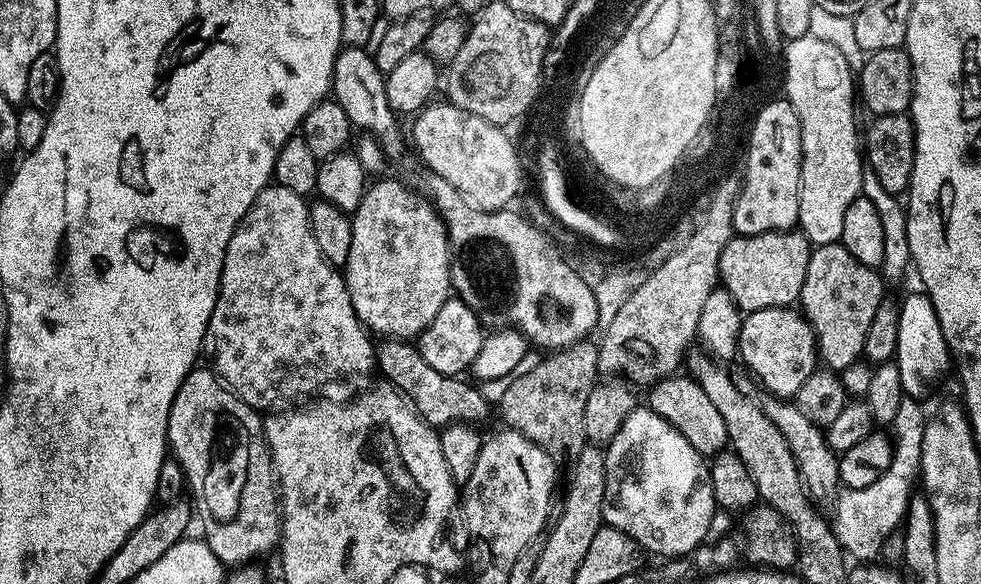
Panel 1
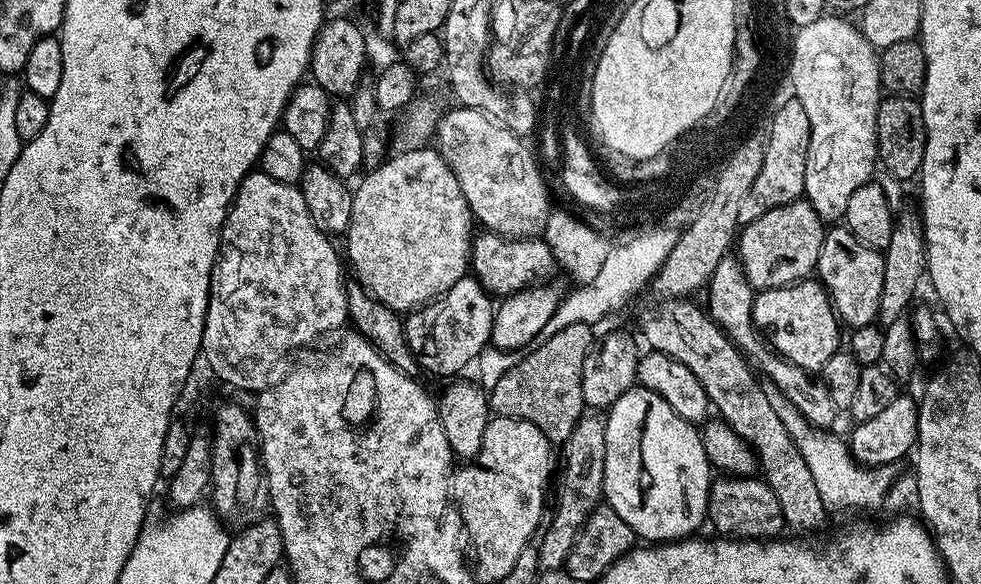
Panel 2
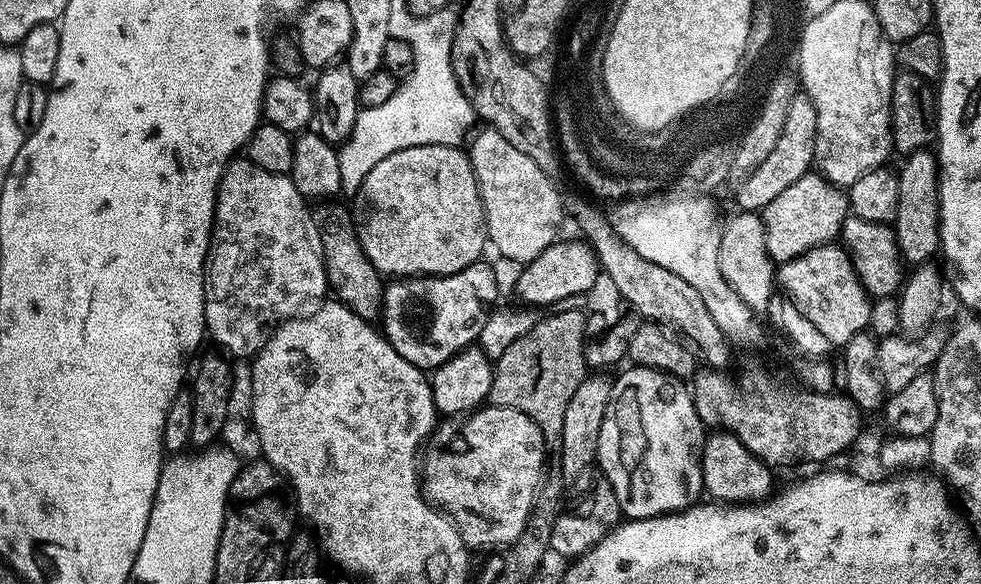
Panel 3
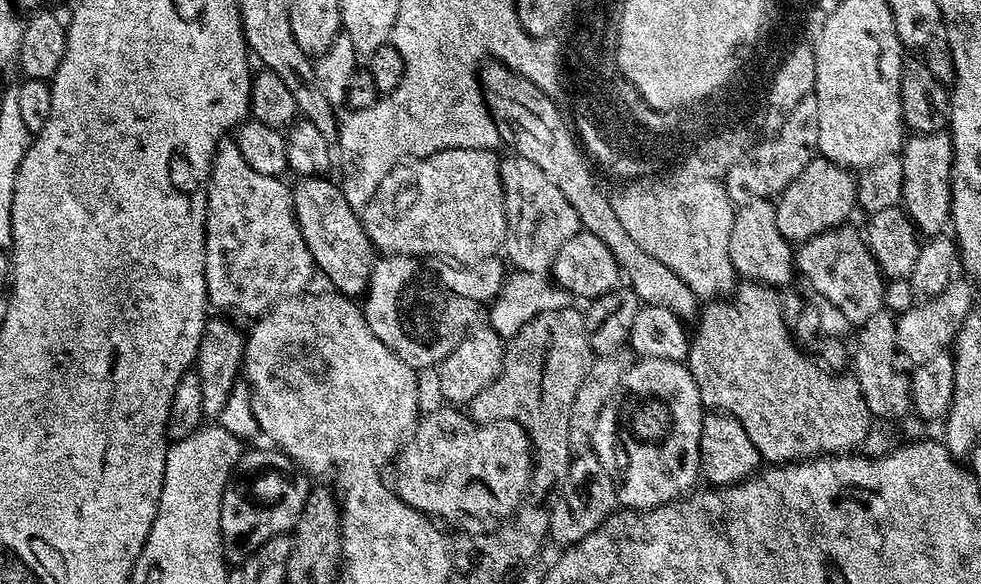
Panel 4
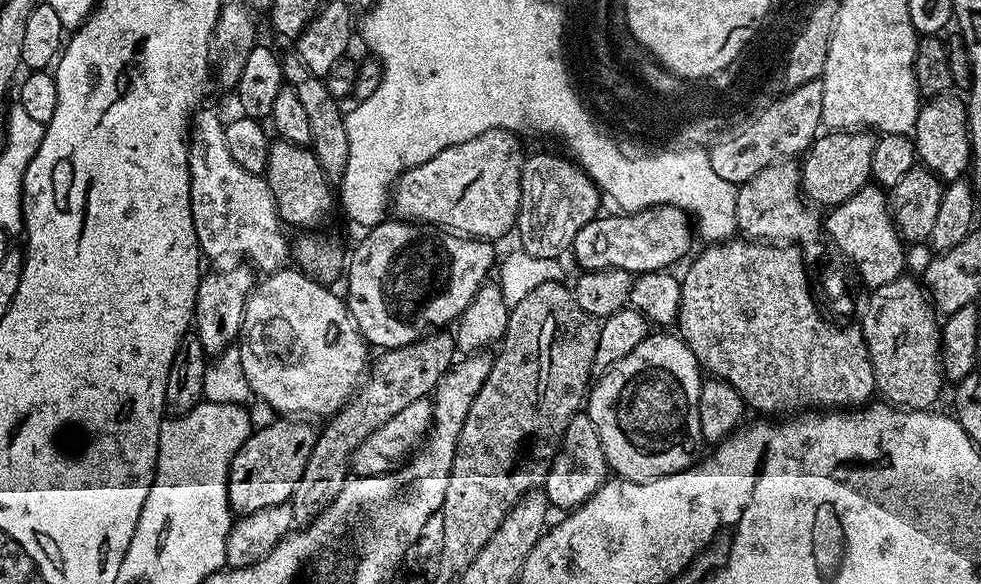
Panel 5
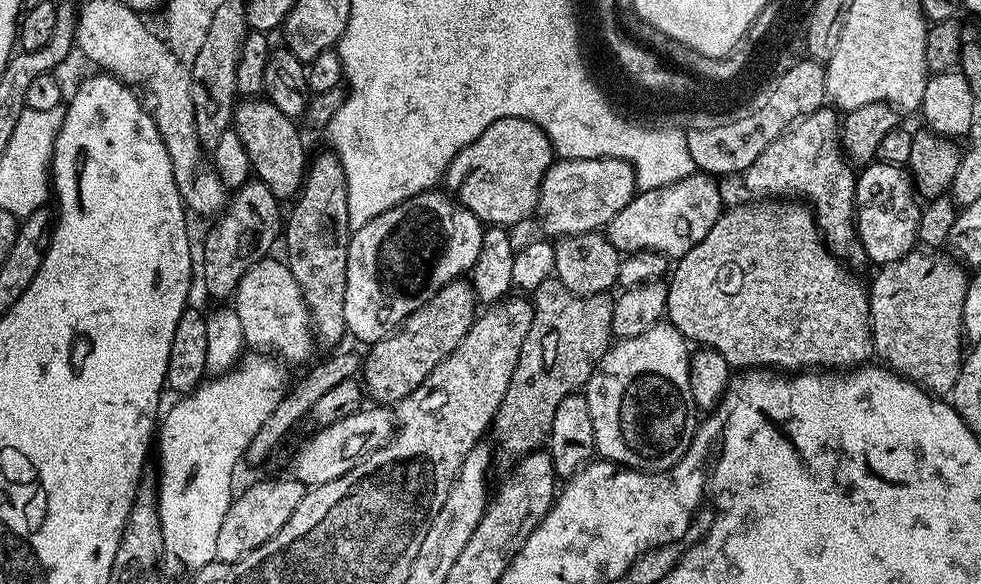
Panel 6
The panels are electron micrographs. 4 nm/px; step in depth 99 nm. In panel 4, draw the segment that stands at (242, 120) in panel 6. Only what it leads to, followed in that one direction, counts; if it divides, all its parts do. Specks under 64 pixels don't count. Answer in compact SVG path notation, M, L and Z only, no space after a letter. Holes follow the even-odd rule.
M324 176L297 179L297 184L293 183L290 188L292 209L296 215L298 230L302 230L302 238L310 250L312 263L319 275L321 272L339 295L360 298L368 290L374 249L349 193L347 196L334 181L328 179Z

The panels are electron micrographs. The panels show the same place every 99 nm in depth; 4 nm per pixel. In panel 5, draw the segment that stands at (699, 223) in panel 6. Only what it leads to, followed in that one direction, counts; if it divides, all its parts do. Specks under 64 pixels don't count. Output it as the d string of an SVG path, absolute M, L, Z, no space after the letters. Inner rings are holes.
M654 207L642 212L615 215L598 216L575 235L570 252L581 271L622 269L633 276L643 272L662 272L671 269L671 264L678 263L692 248L694 228L685 209Z

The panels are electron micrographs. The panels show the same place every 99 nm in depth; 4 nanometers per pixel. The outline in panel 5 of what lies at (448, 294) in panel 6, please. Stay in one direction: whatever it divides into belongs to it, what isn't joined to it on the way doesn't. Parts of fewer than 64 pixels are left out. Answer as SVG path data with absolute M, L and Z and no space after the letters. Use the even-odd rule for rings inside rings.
M429 334L405 348L381 351L377 355L380 357L377 360L375 357L371 365L370 375L359 385L347 407L325 423L328 425L325 426L324 432L322 428L317 435L310 462L306 462L306 470L302 470L298 486L294 486L290 503L297 525L311 524L338 498L338 494L350 479L352 453L359 449L360 443L371 432L378 430L378 426L382 426L394 414L406 410L410 402L418 402L435 393L440 379L453 367L452 356L457 355L455 339L451 335L440 335L444 334Z

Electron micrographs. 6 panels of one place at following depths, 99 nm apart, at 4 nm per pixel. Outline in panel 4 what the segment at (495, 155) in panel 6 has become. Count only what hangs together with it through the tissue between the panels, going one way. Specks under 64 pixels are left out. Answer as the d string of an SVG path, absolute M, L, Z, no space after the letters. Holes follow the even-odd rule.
M447 148L393 166L359 213L373 249L384 254L443 258L461 266L496 256L506 230L496 154L486 148Z

